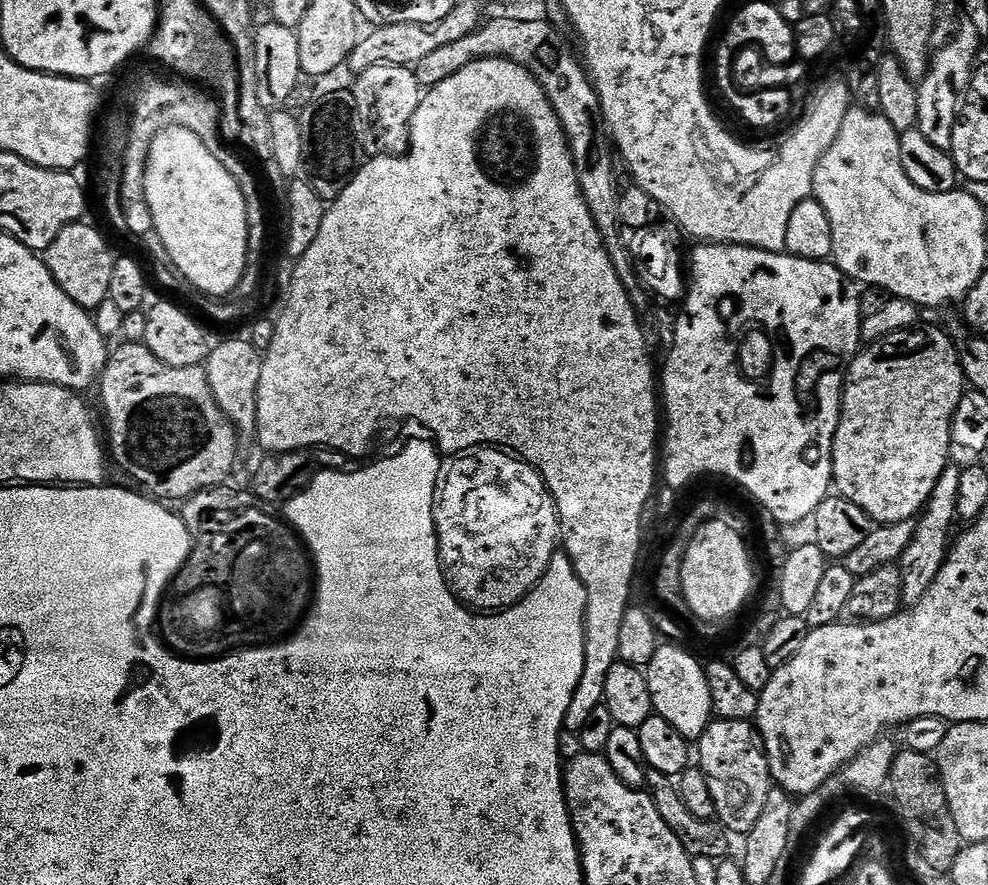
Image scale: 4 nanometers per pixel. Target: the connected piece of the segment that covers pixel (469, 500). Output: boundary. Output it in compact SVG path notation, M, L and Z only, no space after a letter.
M484 452L484 456L473 457L473 461L458 463L455 472L452 472L448 486L437 495L435 508L436 536L439 538L441 563L444 565L445 575L457 597L469 607L480 612L497 612L510 608L524 599L535 588L541 578L548 572L549 564L557 555L560 542L560 518L557 514L556 503L553 502L541 474L524 461L504 458L494 452Z

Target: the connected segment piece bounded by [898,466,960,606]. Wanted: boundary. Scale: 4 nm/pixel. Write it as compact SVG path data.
M950 466L942 474L942 478L938 478L938 486L934 486L934 494L930 494L928 505L920 513L912 528L910 542L904 553L900 555L898 567L902 574L902 594L905 605L916 604L924 597L926 590L930 590L934 578L938 578L944 561L948 558L950 541L954 536L952 527L958 524L956 511L958 510L959 477L960 468Z

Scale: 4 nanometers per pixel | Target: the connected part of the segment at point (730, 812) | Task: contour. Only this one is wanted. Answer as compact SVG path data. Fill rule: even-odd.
M713 719L698 741L698 767L706 774L706 783L710 786L710 795L714 797L716 820L723 824L729 833L737 832L740 838L747 837L750 830L758 823L758 817L766 806L774 787L772 771L768 765L768 755L764 753L764 739L752 720Z

